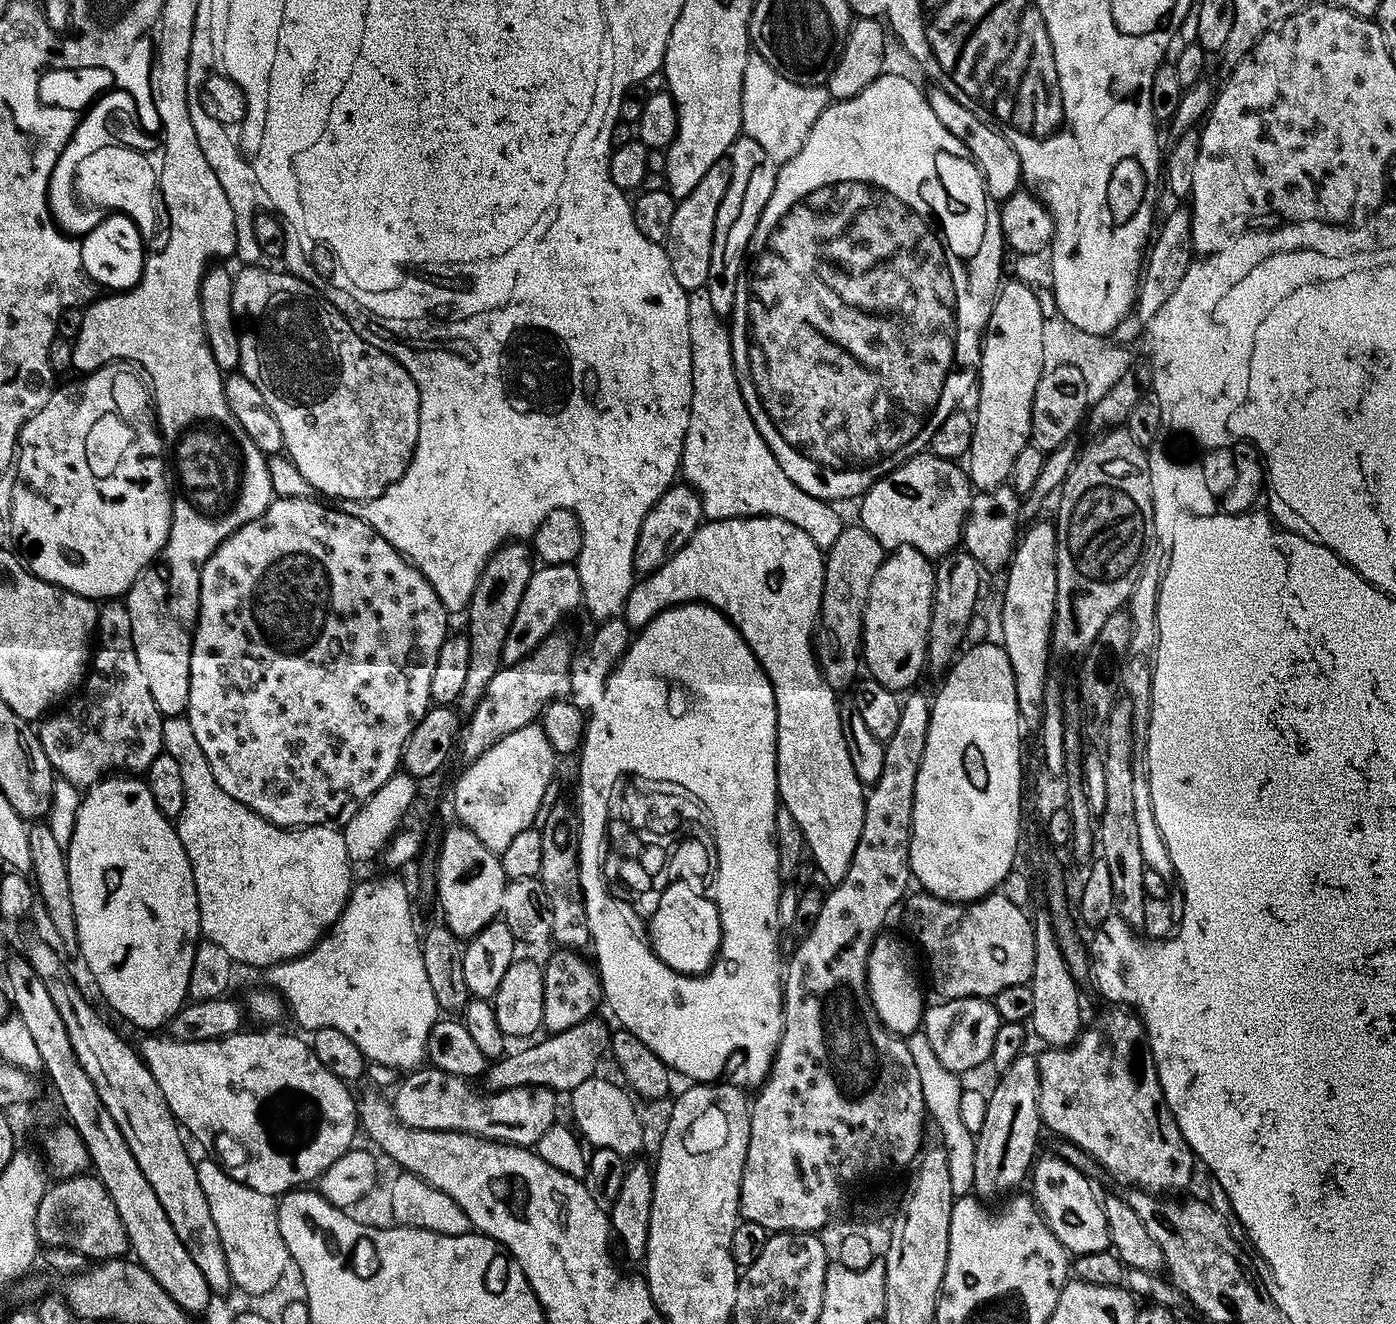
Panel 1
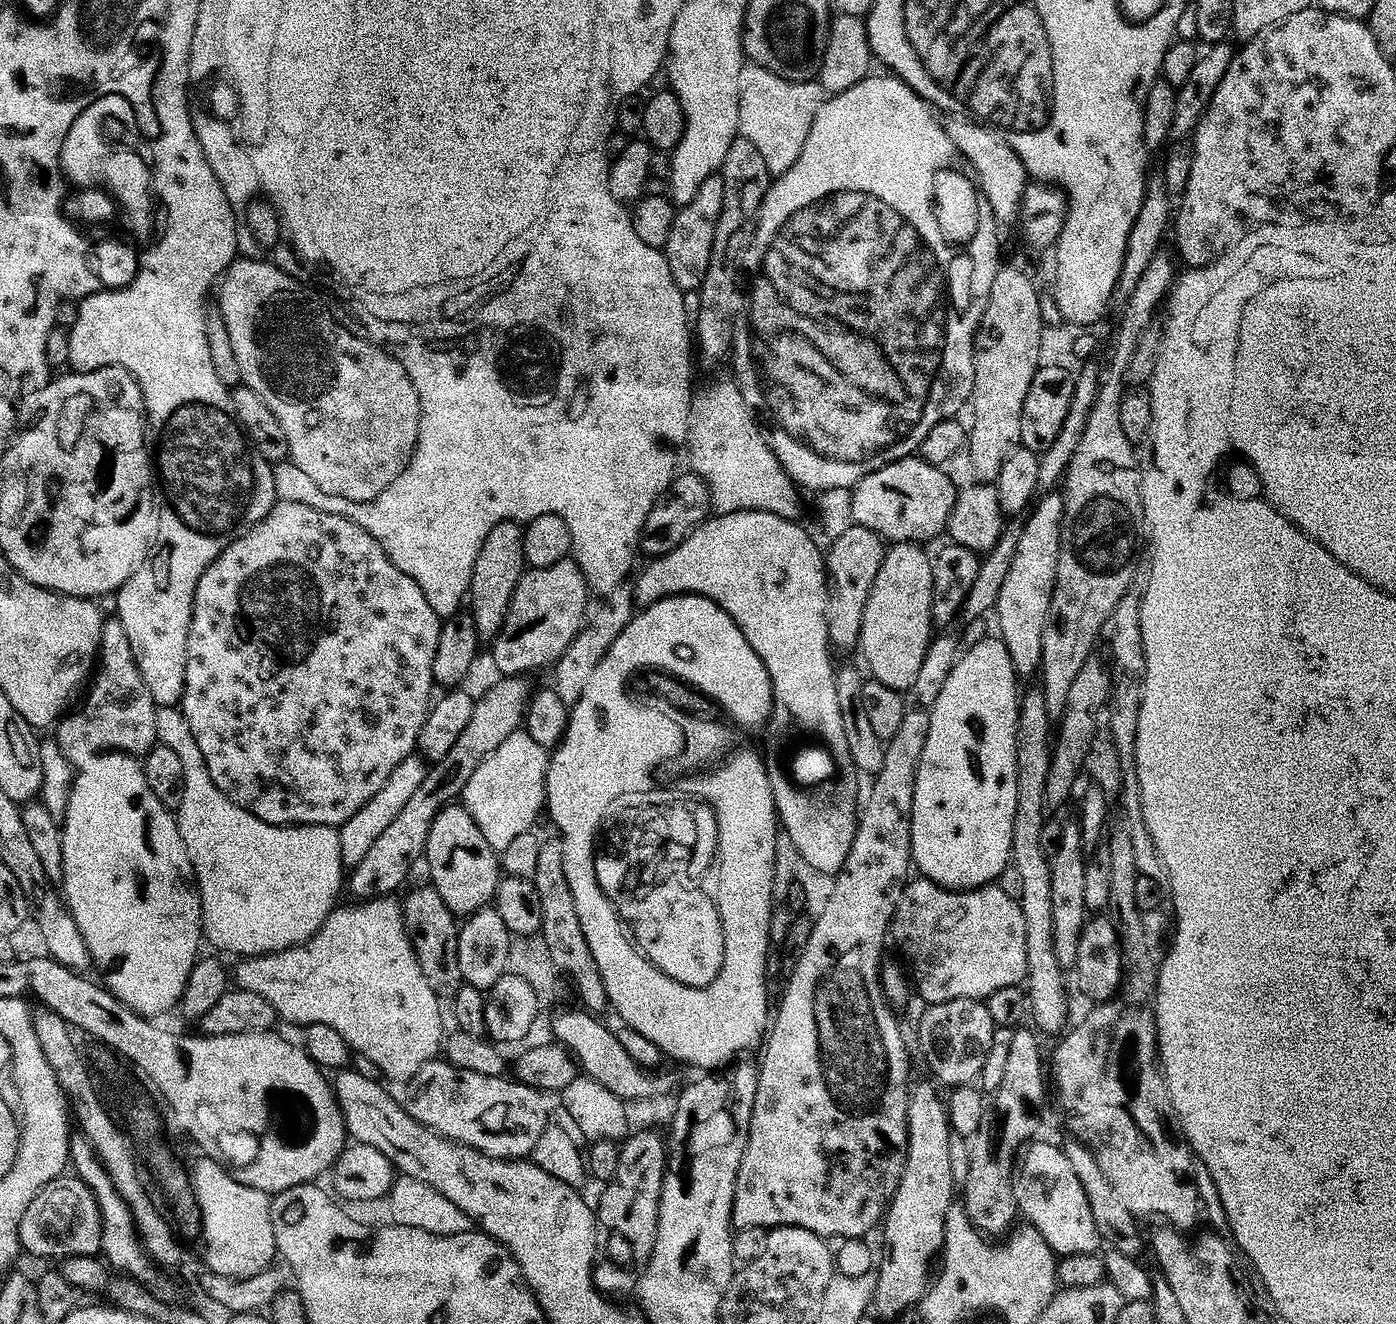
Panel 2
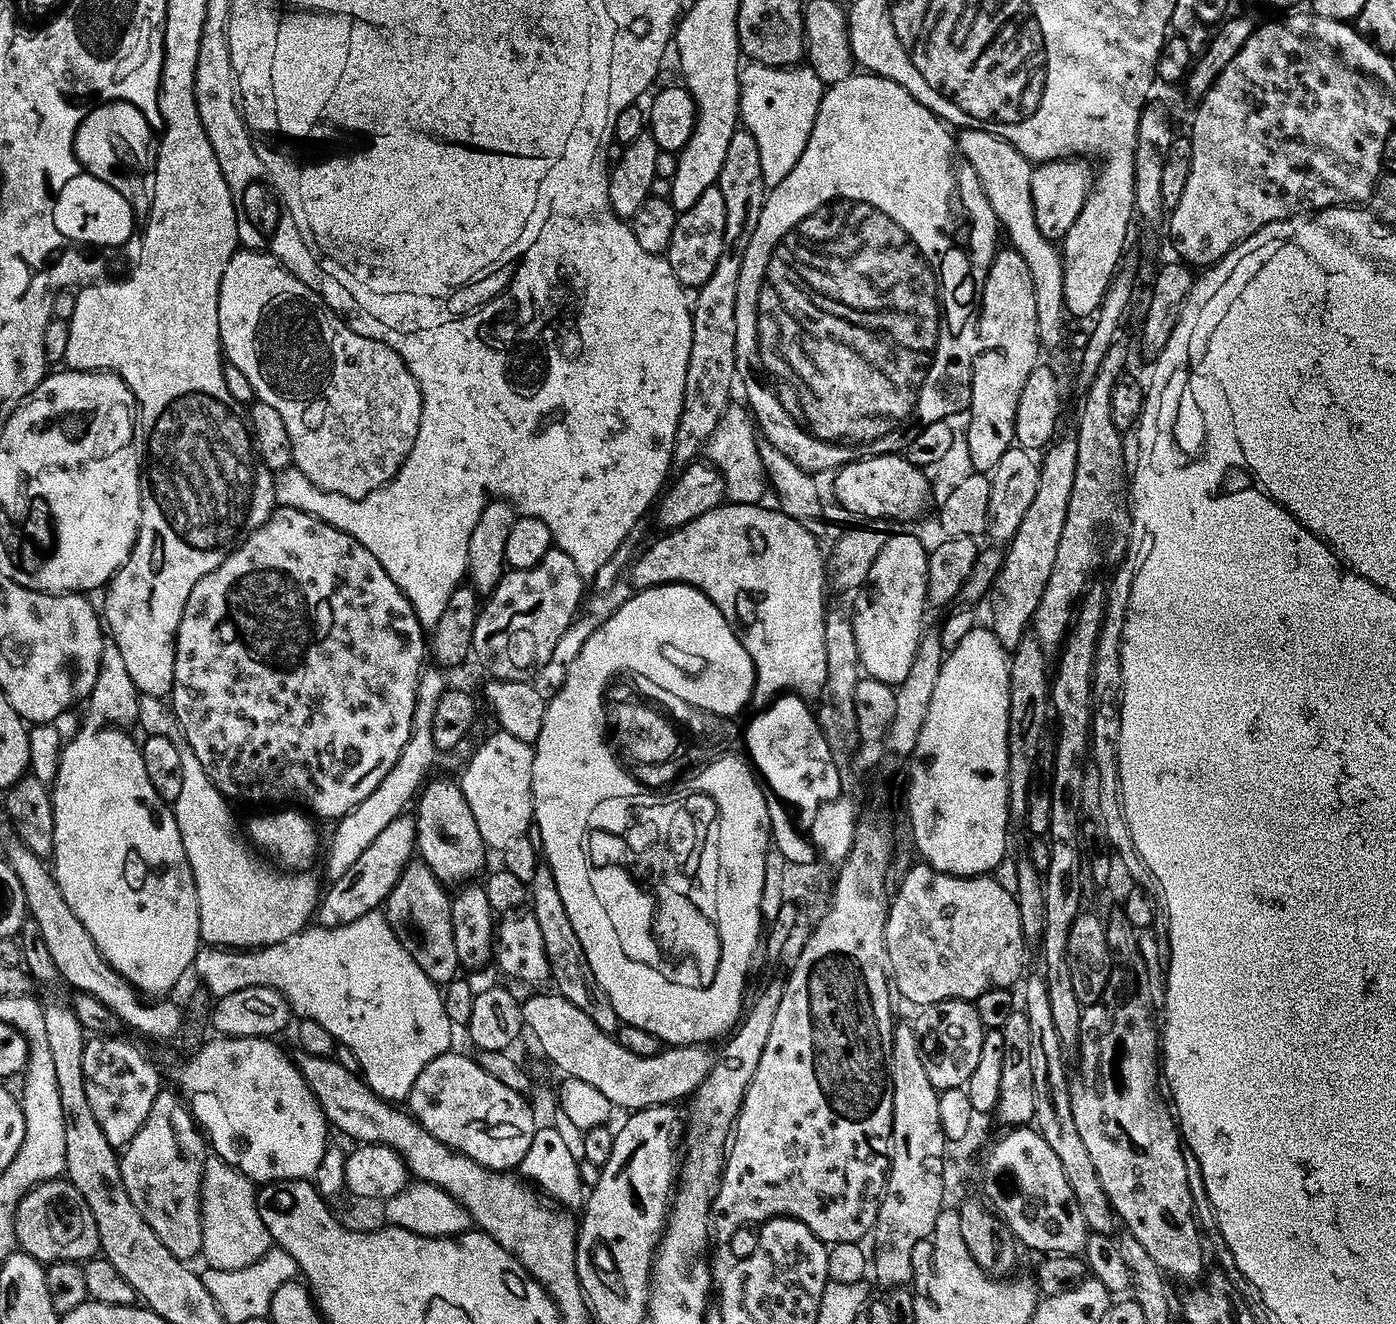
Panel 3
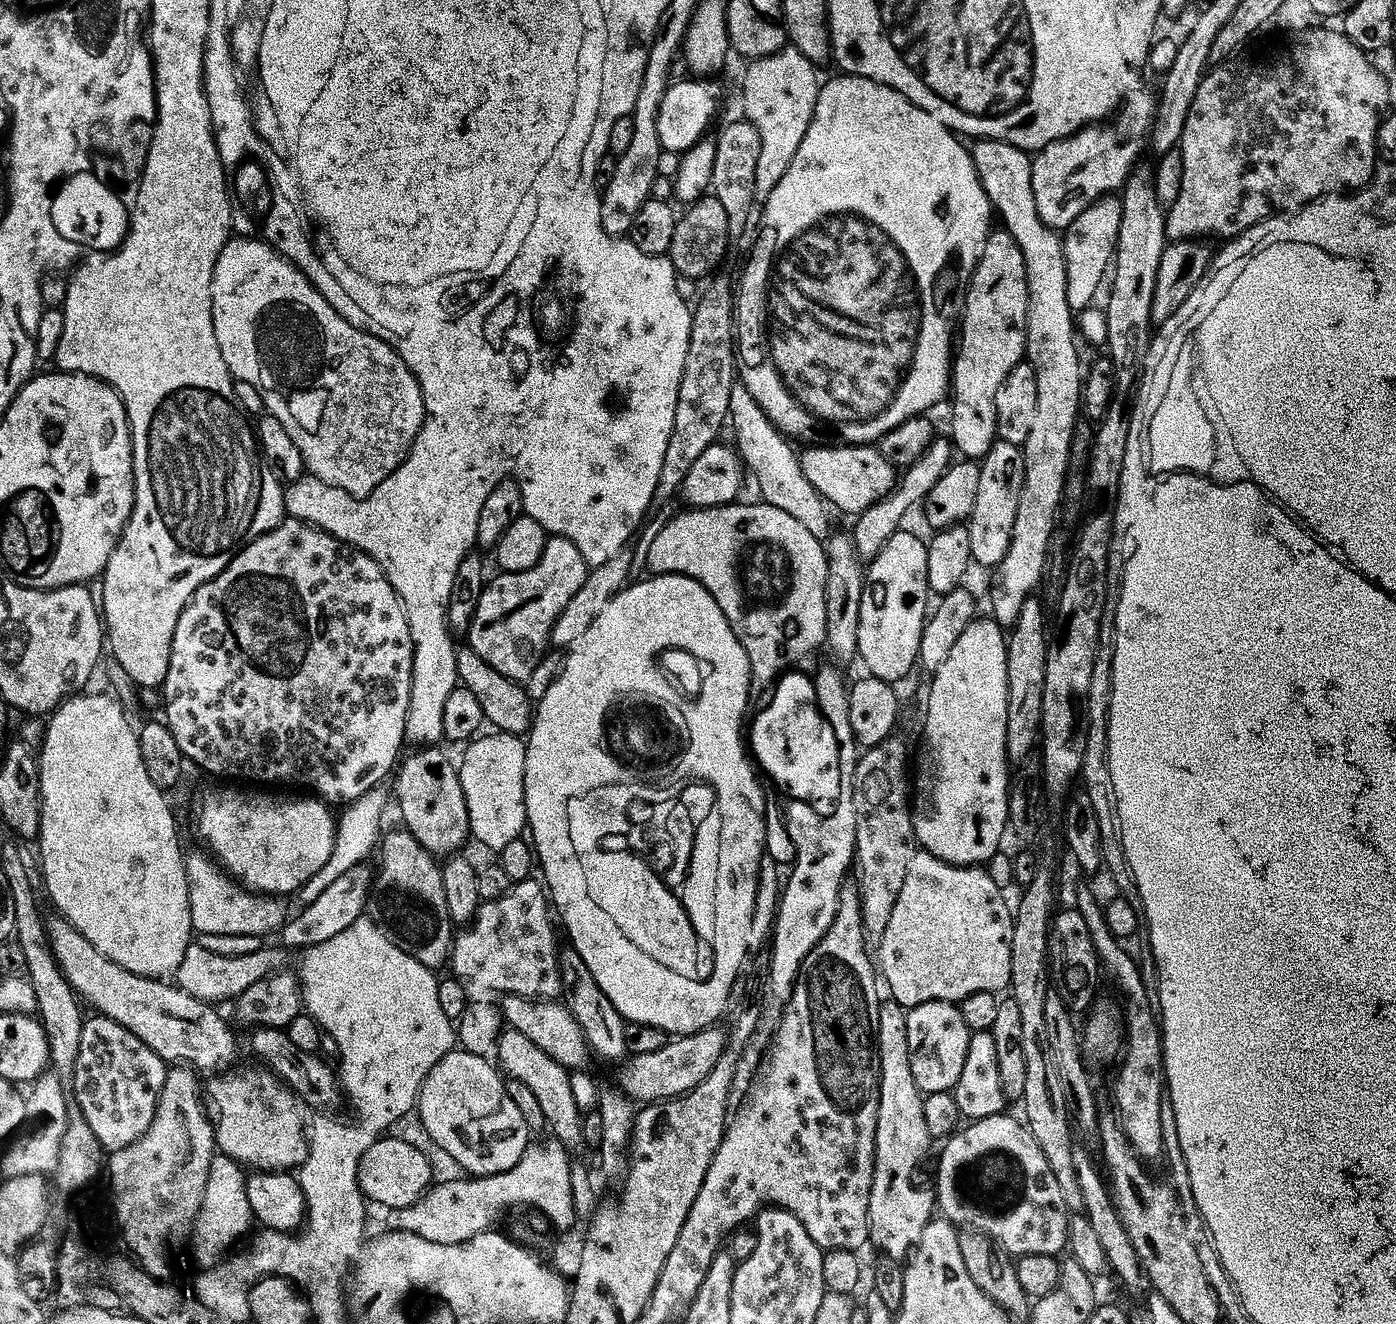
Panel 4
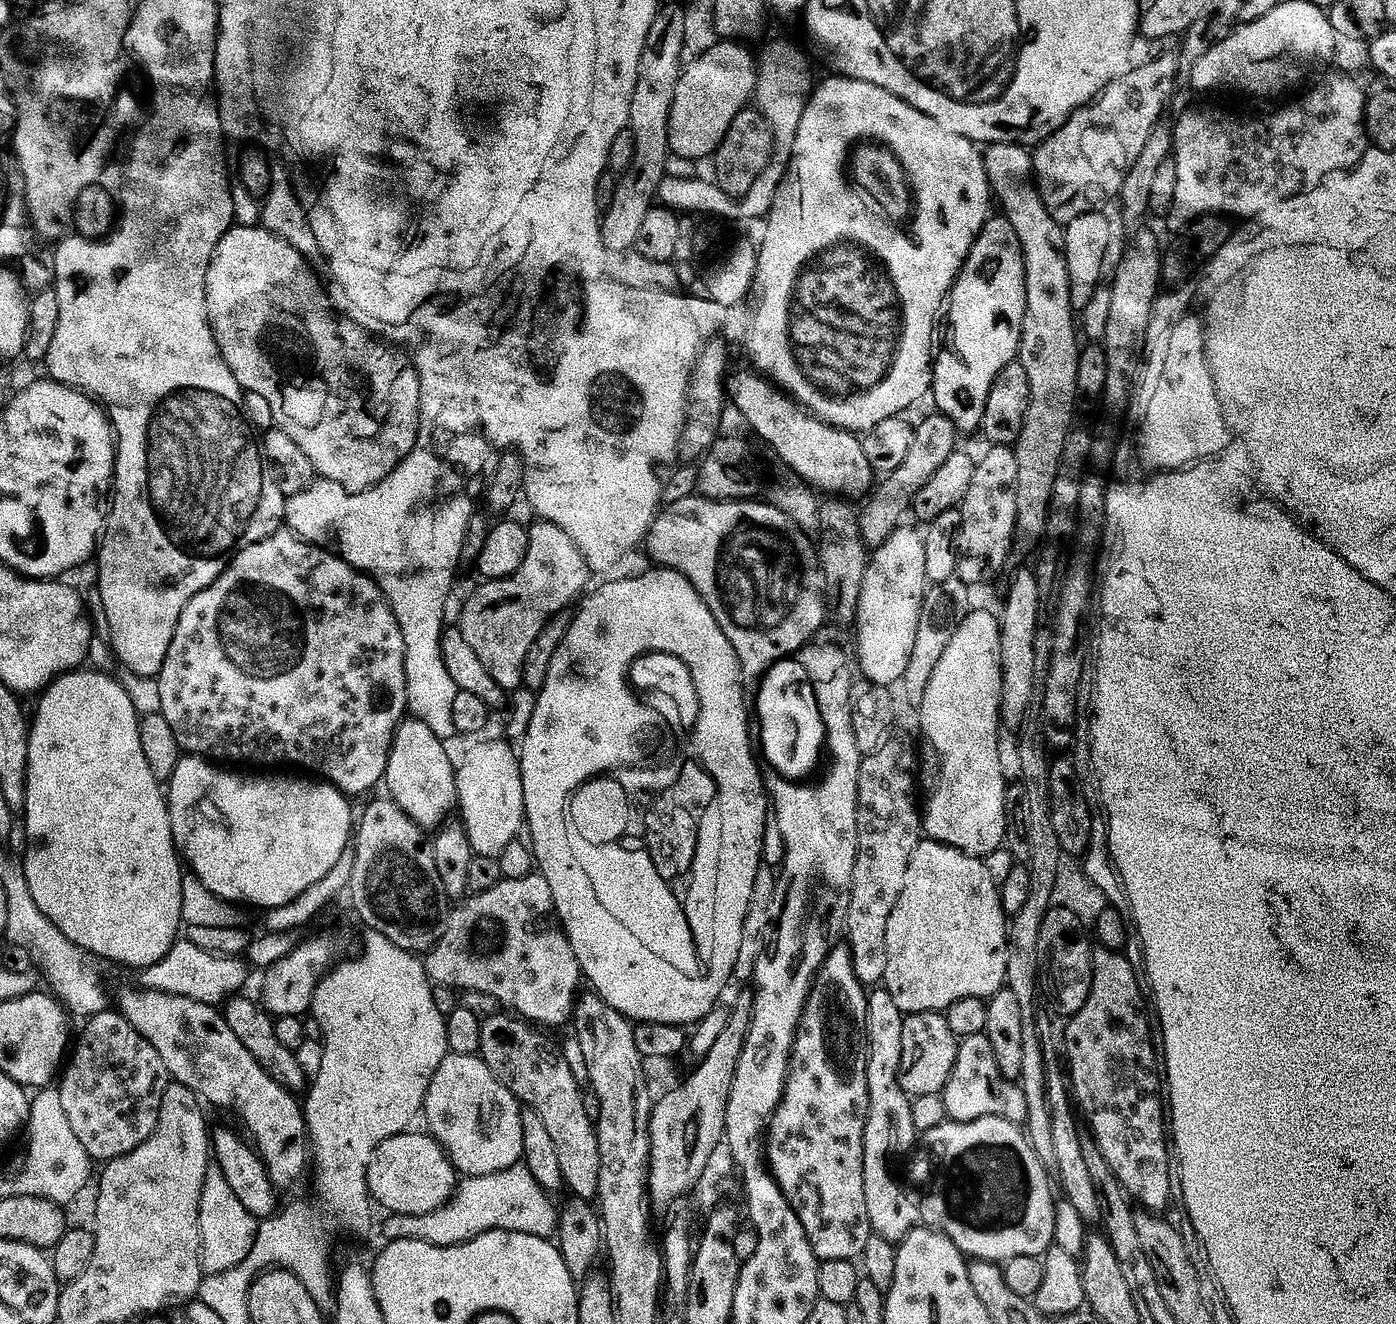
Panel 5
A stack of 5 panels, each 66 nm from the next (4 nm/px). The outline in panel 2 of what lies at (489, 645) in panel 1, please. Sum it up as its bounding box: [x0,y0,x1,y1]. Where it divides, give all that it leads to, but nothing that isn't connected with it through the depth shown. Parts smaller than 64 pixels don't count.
[470,522,525,638]

